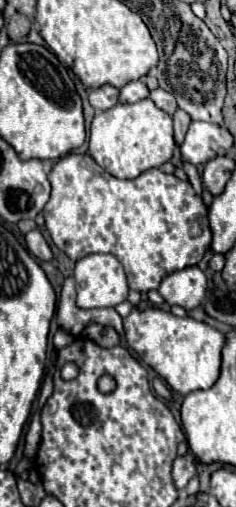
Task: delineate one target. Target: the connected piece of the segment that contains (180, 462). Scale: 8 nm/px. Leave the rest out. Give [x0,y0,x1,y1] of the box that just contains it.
[173,455,197,489]

